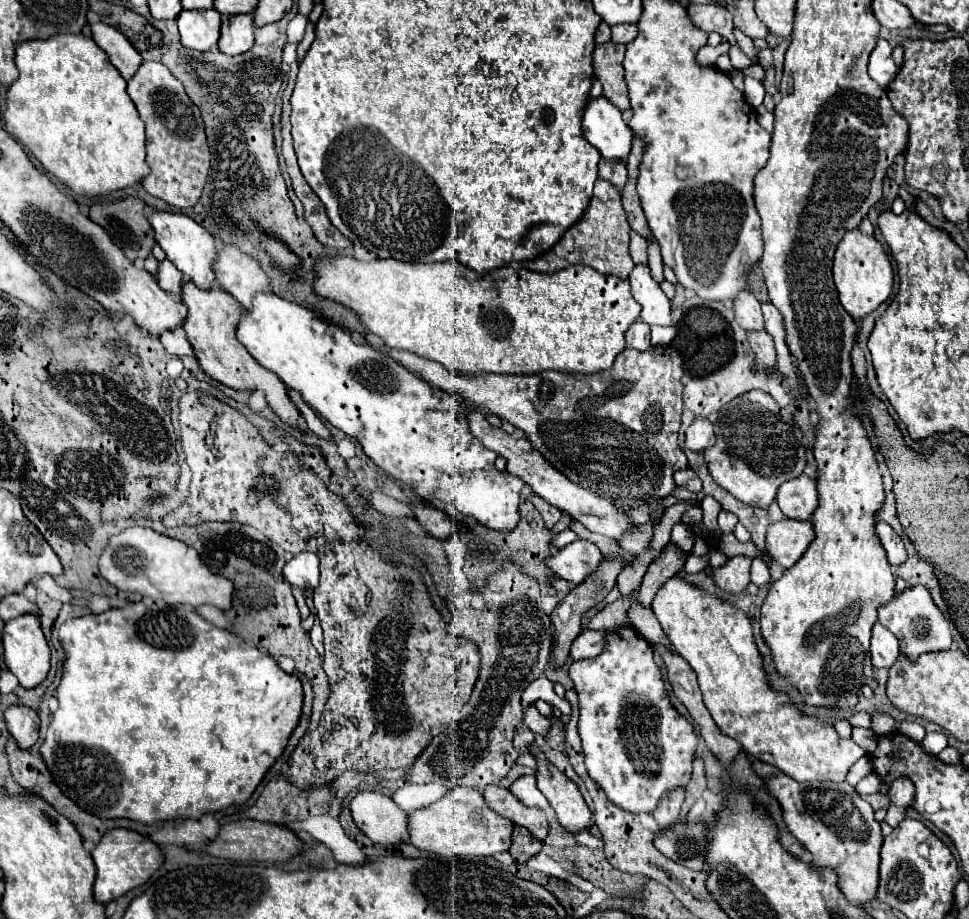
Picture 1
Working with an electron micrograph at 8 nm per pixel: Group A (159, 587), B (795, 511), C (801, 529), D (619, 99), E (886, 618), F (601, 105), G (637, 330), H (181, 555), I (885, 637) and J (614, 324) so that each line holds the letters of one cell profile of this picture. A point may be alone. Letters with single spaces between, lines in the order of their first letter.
A H
B
C
D
E
F
G
I
J

